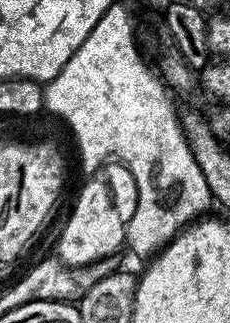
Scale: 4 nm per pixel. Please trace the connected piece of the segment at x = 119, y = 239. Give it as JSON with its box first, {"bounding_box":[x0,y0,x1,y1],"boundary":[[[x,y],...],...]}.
{"bounding_box":[56,182,125,268],"boundary":[[[89,182],[78,192],[77,203],[57,238],[56,257],[69,268],[110,259],[115,250],[125,246],[125,224],[108,188],[101,182]]]}

